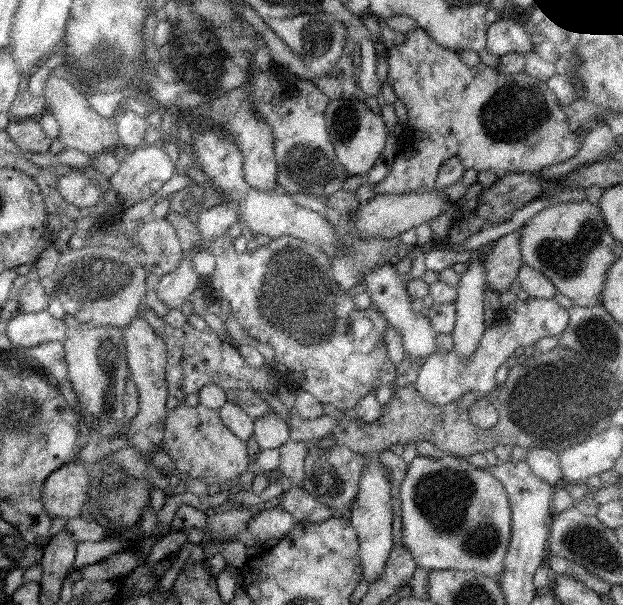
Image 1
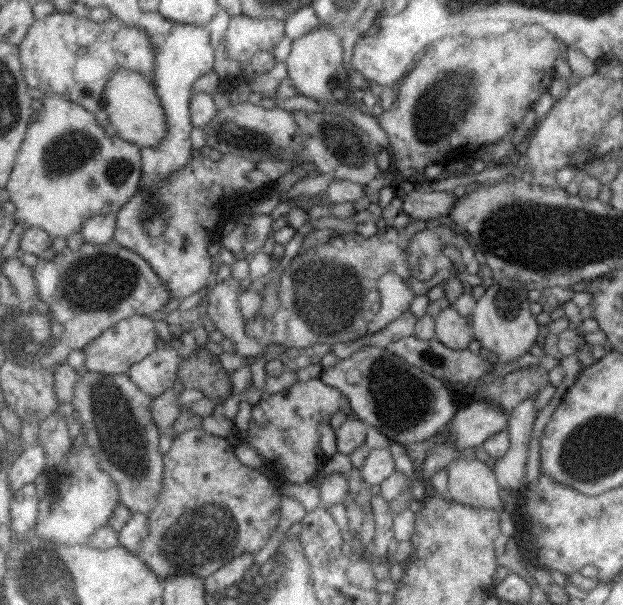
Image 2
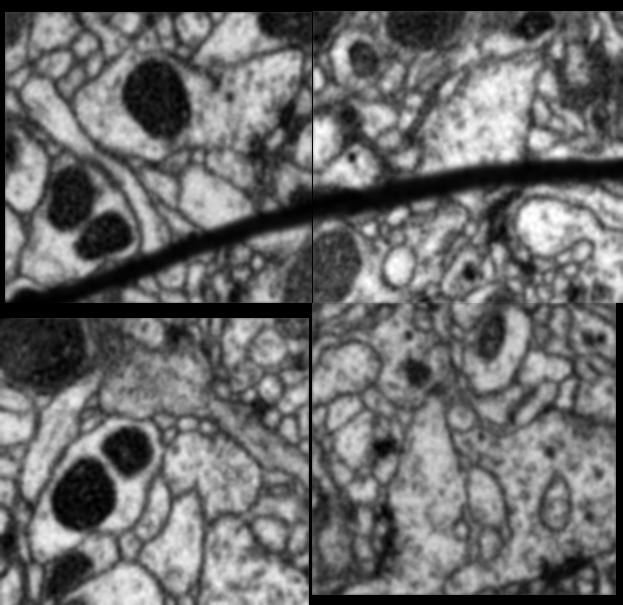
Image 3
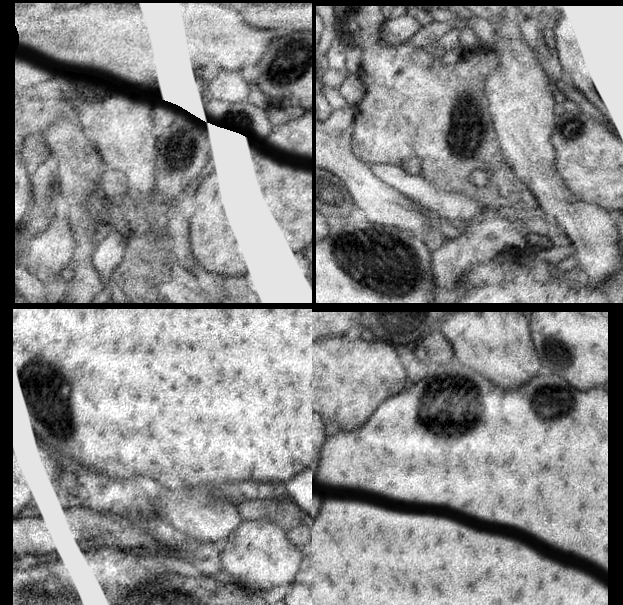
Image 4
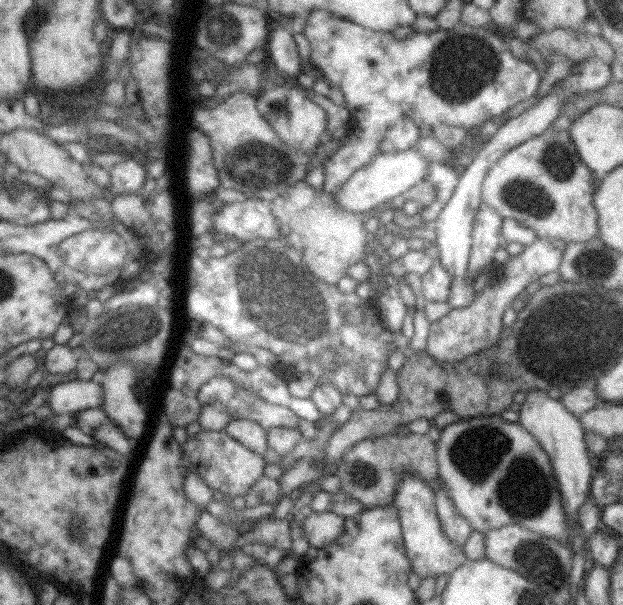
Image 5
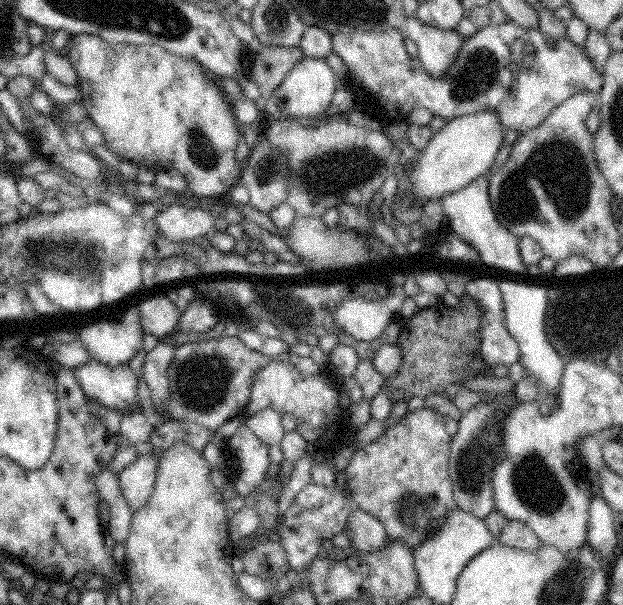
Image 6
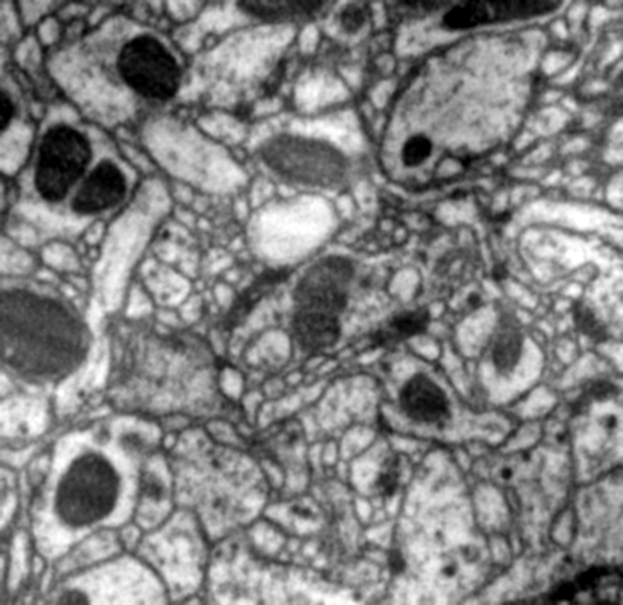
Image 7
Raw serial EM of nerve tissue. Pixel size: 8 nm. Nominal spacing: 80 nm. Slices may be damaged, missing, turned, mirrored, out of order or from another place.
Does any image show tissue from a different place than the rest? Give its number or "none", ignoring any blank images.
4

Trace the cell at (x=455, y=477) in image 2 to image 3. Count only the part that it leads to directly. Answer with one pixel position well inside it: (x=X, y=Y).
(x=484, y=497)

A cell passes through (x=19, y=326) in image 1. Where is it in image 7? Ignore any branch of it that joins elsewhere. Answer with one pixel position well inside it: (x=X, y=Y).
(x=540, y=402)

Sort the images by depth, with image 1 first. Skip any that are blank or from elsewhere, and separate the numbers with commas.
1, 5, 3, 7, 6, 2

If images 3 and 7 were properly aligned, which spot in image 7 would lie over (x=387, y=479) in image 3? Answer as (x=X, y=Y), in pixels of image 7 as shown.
(x=398, y=506)

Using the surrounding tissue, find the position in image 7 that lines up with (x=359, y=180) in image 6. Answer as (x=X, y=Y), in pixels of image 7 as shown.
(x=265, y=161)

